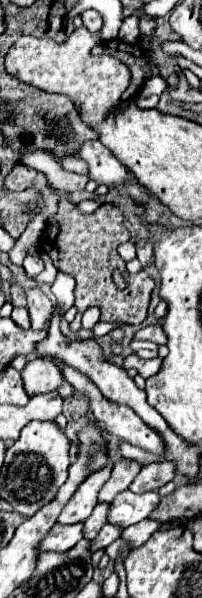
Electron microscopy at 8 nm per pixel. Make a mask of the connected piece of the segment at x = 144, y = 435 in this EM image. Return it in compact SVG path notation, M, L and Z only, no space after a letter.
M56 361L56 363L60 365L60 369L62 369L62 373L64 373L64 379L66 379L70 385L74 385L76 391L82 391L82 395L86 395L88 405L90 405L94 417L98 419L98 423L104 425L104 429L106 429L108 433L112 433L112 435L116 435L116 437L120 437L120 439L124 439L124 441L128 441L128 443L132 443L132 445L148 451L148 453L154 453L154 455L164 455L164 453L166 453L166 445L164 445L164 439L160 437L160 433L154 431L150 425L146 425L128 405L118 405L118 403L102 397L102 393L98 391L98 387L92 385L92 381L88 381L88 377L84 377L82 373L76 373L74 369L68 369L68 365L64 365L64 363L60 363L60 361Z

